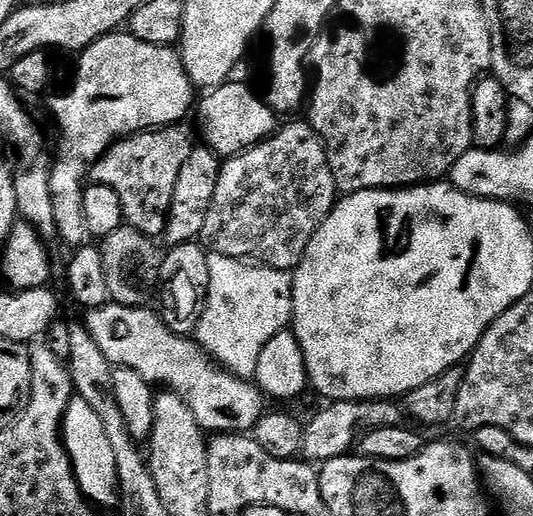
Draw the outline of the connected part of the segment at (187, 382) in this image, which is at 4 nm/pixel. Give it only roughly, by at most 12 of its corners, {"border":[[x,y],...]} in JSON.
{"border":[[114,302],[86,326],[113,368],[172,391],[206,433],[248,433],[255,382],[155,310]]}

